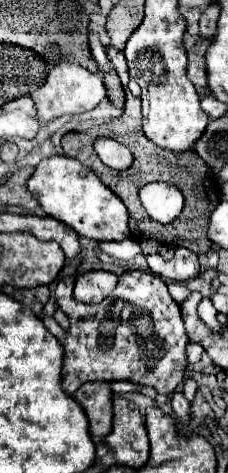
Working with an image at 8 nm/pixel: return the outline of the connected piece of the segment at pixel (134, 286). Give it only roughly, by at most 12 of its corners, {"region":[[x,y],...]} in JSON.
{"region":[[127,270],[101,304],[55,290],[71,326],[61,386],[127,380],[171,394],[187,368],[181,308]]}

